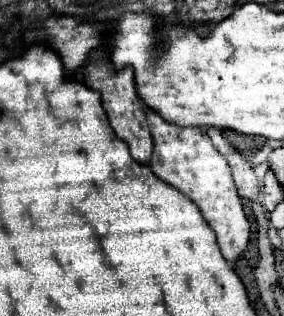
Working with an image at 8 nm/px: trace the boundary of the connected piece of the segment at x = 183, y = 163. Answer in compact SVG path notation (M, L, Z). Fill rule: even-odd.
M146 108L146 118L154 140L154 152L150 158L152 172L170 186L178 188L198 206L204 220L216 234L222 256L228 262L236 262L250 240L250 222L244 214L226 158L212 146L210 138L200 128L180 128L170 124L152 108Z

